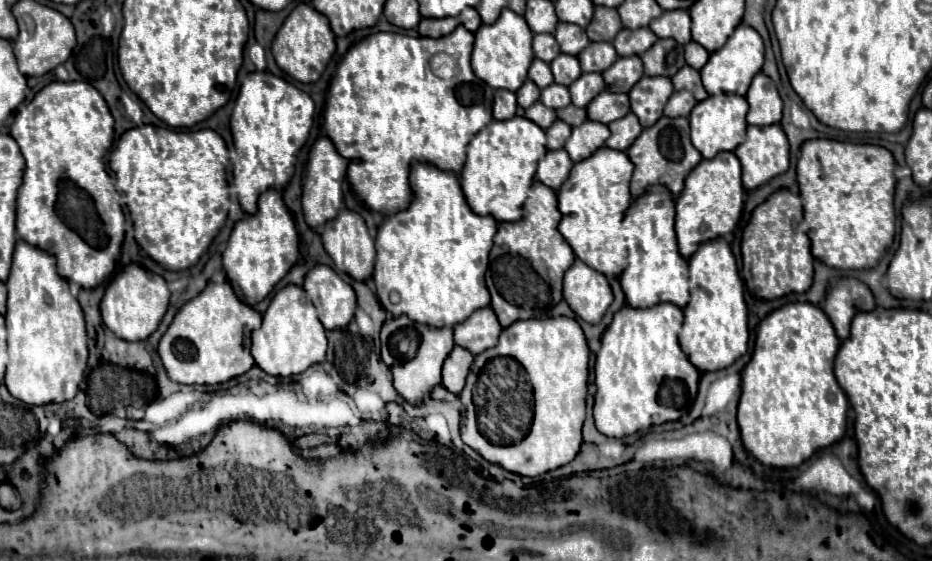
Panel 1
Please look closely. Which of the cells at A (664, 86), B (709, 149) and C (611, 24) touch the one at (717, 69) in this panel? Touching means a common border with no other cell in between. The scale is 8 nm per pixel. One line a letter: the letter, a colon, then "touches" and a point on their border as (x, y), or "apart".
A: apart
B: touches (727, 93)
C: apart

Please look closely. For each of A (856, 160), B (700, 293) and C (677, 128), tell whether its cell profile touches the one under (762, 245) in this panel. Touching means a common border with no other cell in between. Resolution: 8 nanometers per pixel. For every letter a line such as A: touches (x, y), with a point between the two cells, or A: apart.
A: touches (801, 230)
B: touches (741, 280)
C: apart

